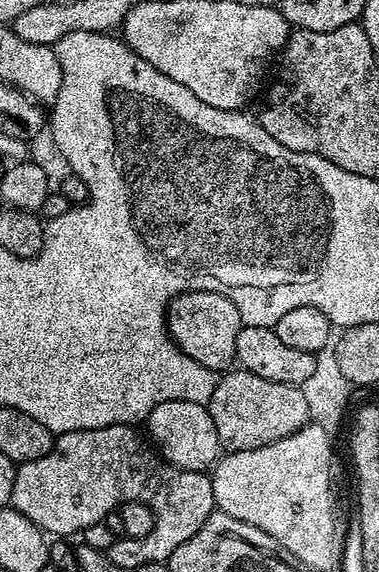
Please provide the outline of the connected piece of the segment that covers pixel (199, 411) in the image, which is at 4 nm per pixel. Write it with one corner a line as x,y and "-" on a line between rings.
185,401
158,403
158,407
148,413
147,425
146,433
151,444
158,450
160,457
176,468
203,473
211,470
221,456
222,446
218,431
214,431
214,419
210,419
207,408
203,405

